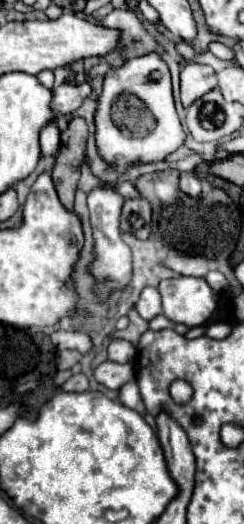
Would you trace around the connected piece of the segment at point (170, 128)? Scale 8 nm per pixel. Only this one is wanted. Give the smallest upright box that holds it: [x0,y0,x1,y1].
[95,54,185,166]

